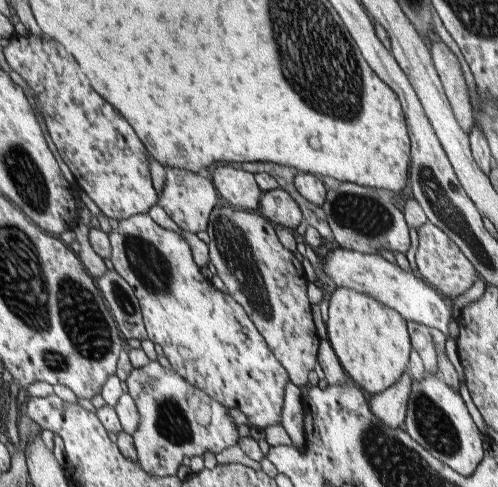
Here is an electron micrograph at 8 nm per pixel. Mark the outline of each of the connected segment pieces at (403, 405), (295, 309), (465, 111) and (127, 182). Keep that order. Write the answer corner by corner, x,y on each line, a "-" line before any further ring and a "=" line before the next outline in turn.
404,374
378,395
372,395
371,410
378,420
382,420
390,428
404,428
407,417
407,404
411,399
411,374
=
235,207
216,208
211,213
207,232
210,237
209,261
216,274
216,281
243,306
244,312
247,312
256,329
263,334
264,341
270,346
271,352
290,374
292,383
304,390
310,385
308,374
310,370
314,370
316,360
319,360
318,344
320,342
316,336
314,320
312,320
312,308
308,302
310,298
306,296
306,286
310,286
310,283
304,276
302,264
292,254
292,250
286,250
286,246
278,240
279,236
276,236
271,222
262,218
256,211
=
433,39
429,47
455,117
459,120
461,127
469,133
475,122
474,108
471,106
471,98
462,66
452,50
439,39
=
29,32
25,36
15,34
9,41
8,46
3,48
6,62
36,93
39,104
42,105
49,138
73,176
75,185
79,186
111,221
149,212
152,206
159,203
159,193
154,188
151,168
148,166
147,154
150,152
140,137
126,124
126,120
122,120
120,114
116,116
116,110
98,92
92,92
92,86
82,68
76,64
74,56
68,54
58,42
48,40
45,36
39,38

